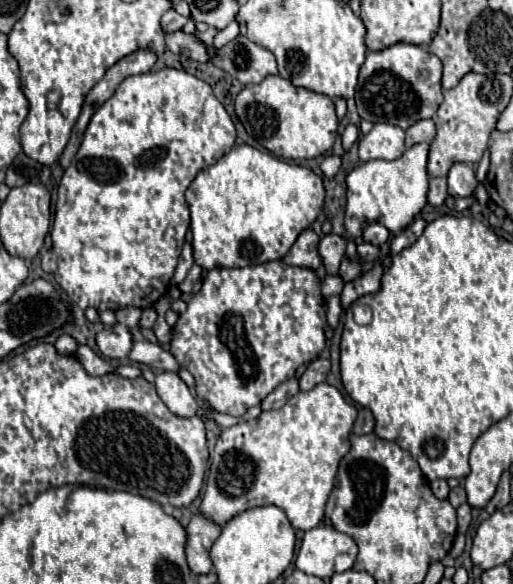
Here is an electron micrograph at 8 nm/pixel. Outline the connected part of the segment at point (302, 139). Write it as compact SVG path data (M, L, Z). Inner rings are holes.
M269 75L257 85L247 85L235 99L235 113L245 131L259 145L285 159L313 159L325 155L337 137L333 101L327 95L295 87L279 75Z

